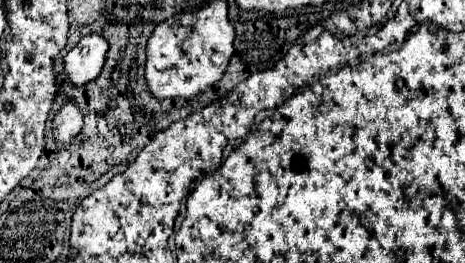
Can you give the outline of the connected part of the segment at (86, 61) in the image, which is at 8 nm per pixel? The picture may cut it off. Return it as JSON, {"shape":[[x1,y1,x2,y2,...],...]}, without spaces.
{"shape":[[87,34,65,56,65,72,75,86,87,84,101,74,109,44,101,34]]}

